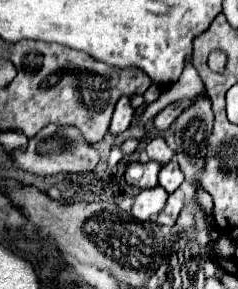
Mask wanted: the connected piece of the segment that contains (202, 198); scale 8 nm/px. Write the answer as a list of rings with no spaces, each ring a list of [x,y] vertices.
[[[198,186],[196,190],[196,199],[197,202],[200,204],[202,211],[206,214],[207,216],[207,224],[209,226],[215,226],[215,222],[213,222],[213,200],[211,196],[203,190],[202,186]]]

